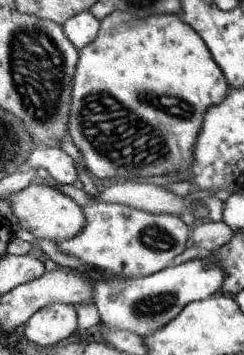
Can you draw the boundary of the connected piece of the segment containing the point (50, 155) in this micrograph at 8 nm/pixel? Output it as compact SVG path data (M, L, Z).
M36 147L24 162L26 170L44 168L48 170L50 180L58 181L60 185L72 185L78 181L78 172L74 160L60 147Z

